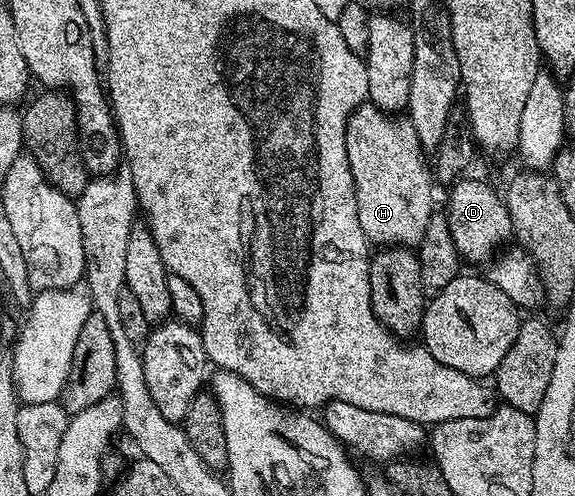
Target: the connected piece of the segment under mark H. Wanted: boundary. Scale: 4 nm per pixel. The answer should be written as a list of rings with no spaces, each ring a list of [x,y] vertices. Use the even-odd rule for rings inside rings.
[[[366,101],[354,109],[345,130],[347,165],[351,165],[351,177],[355,185],[355,201],[359,213],[359,229],[365,238],[378,248],[416,248],[423,233],[427,233],[427,221],[435,214],[433,207],[434,176],[430,164],[425,164],[426,152],[415,133],[415,125],[407,117],[394,117],[390,112],[381,111]]]

